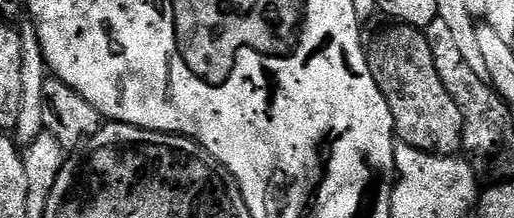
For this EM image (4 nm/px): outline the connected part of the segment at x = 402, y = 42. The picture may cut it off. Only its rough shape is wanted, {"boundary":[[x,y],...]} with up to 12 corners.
{"boundary":[[387,23],[365,48],[396,138],[463,153],[428,34]]}

